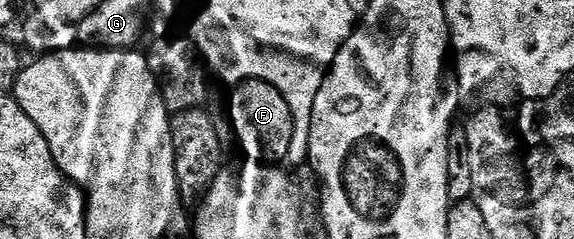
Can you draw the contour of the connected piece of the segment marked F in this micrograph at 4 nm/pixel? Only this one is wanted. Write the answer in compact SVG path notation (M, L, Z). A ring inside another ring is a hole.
M246 78L237 86L240 87L236 91L231 91L228 111L232 117L234 142L240 145L241 152L245 154L243 157L265 164L276 164L287 159L290 140L294 136L294 120L290 104L286 104L282 92L261 78Z

